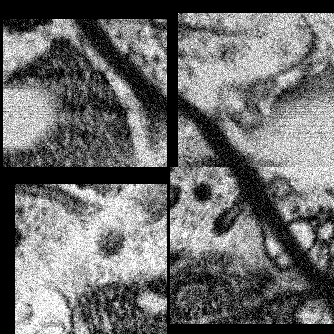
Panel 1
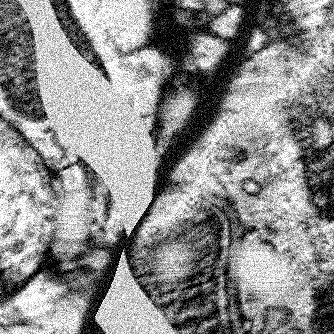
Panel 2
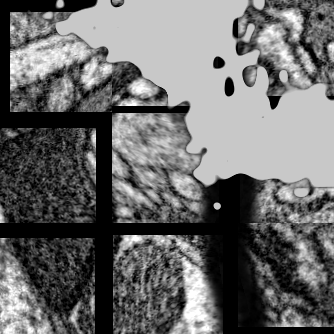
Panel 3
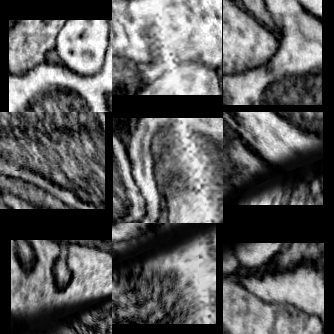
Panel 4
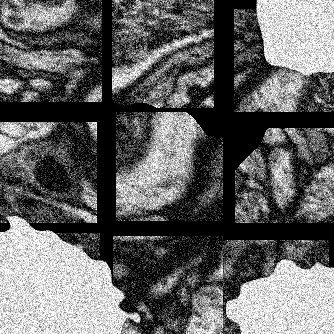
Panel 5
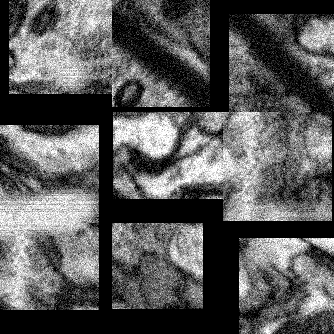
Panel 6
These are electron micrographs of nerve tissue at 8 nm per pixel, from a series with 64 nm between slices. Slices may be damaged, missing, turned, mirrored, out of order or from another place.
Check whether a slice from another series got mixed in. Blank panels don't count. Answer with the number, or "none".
3

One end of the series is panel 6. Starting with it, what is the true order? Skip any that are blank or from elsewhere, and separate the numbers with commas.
6, 5, 4, 2, 1

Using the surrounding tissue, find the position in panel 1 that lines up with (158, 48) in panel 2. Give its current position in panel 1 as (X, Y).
(283, 176)

